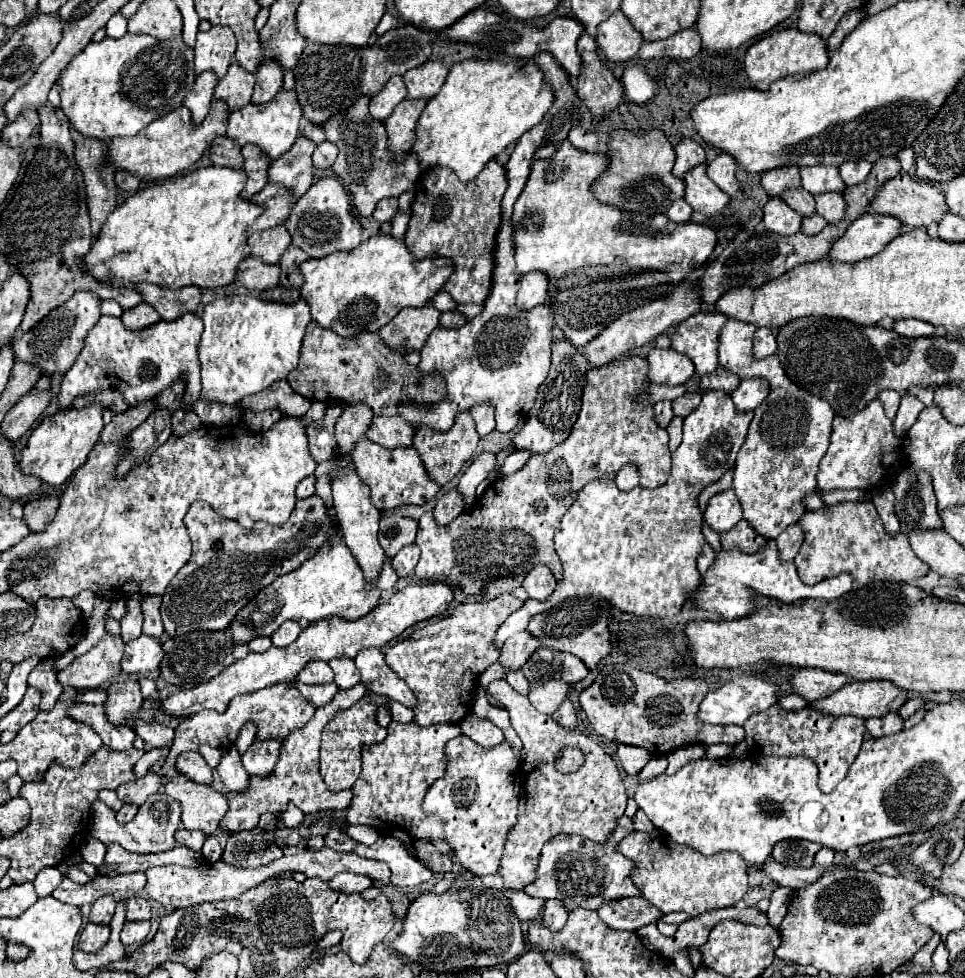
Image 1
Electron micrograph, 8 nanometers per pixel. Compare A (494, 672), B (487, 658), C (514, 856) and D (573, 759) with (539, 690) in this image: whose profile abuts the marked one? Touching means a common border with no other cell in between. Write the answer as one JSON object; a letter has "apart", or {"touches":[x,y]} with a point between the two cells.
{"A":"apart","B":"apart","C":{"touches":[535,707]},"D":"apart"}

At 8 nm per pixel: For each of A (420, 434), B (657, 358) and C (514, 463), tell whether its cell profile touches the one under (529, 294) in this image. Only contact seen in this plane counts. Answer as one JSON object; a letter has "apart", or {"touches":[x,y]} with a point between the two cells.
{"A":"apart","B":"apart","C":"apart"}

